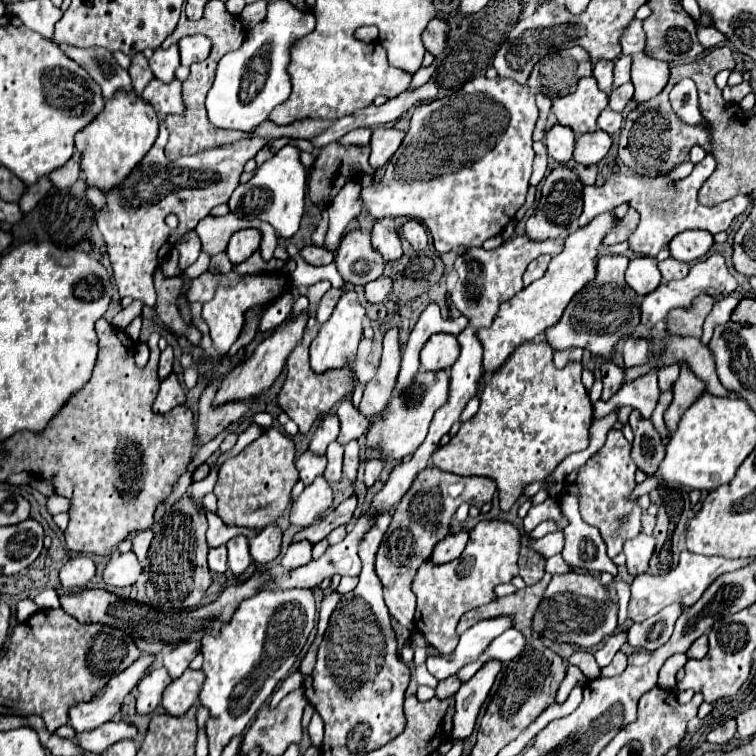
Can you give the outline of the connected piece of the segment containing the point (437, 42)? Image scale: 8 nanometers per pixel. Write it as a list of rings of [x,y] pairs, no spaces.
[[[431,19],[431,23],[427,23],[425,31],[423,31],[423,45],[425,51],[429,51],[431,55],[439,55],[445,49],[445,39],[447,39],[447,23],[443,23],[441,19]]]

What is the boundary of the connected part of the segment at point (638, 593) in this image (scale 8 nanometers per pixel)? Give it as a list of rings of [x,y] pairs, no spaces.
[[[689,551],[681,553],[681,561],[677,565],[677,569],[665,573],[665,575],[649,575],[643,573],[639,577],[633,579],[631,583],[631,601],[629,601],[629,619],[633,623],[641,623],[645,619],[649,619],[651,615],[657,615],[663,607],[671,605],[671,603],[679,603],[685,609],[689,609],[699,597],[701,593],[723,573],[727,571],[735,571],[739,567],[745,567],[747,563],[751,563],[755,559],[725,559],[725,557],[703,557],[703,555],[695,555]]]

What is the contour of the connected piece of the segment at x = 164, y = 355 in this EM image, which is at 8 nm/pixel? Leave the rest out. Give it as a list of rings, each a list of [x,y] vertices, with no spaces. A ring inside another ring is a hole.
[[[167,347],[165,351],[161,351],[161,359],[159,359],[159,379],[163,381],[167,375],[171,375],[171,367],[173,367],[173,349]]]

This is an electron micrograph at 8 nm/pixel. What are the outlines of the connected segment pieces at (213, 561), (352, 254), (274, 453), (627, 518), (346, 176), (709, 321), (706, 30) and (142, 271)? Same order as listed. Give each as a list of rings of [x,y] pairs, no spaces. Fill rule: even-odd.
[[[225,545],[209,549],[209,569],[213,573],[225,573],[227,569],[227,547]]]
[[[355,229],[343,237],[341,247],[335,253],[335,265],[347,283],[363,287],[381,277],[385,261],[371,247],[371,237]]]
[[[269,427],[257,441],[223,463],[217,485],[213,489],[219,507],[217,515],[225,525],[263,529],[283,515],[297,479],[299,473],[295,469],[293,439],[283,435],[279,429]]]
[[[609,431],[607,443],[575,473],[567,475],[565,489],[579,497],[581,517],[601,531],[601,537],[607,545],[607,555],[613,559],[621,553],[623,543],[633,539],[641,531],[641,509],[635,501],[629,501],[627,495],[635,489],[635,463],[631,459],[631,443],[623,437],[623,433]]]
[[[333,141],[329,145],[325,145],[323,149],[319,149],[315,163],[309,171],[309,199],[313,205],[325,203],[329,205],[331,199],[335,199],[335,195],[349,183],[349,181],[359,181],[363,175],[371,175],[375,177],[375,169],[367,163],[369,159],[369,145],[341,145],[339,141]]]
[[[733,295],[715,301],[715,307],[711,309],[711,313],[707,315],[705,325],[703,325],[703,337],[701,337],[701,341],[703,341],[705,345],[709,343],[709,339],[711,339],[711,335],[713,335],[713,327],[719,325],[719,323],[727,323],[727,321],[731,319],[731,313],[733,313],[733,309],[737,307],[737,303],[739,303],[739,301],[737,301]]]
[[[697,27],[697,33],[699,33],[699,41],[703,47],[707,49],[713,49],[717,45],[721,45],[727,37],[723,33],[719,33],[715,27]]]
[[[165,125],[159,127],[159,137],[155,139],[151,151],[143,157],[143,163],[127,175],[115,191],[105,191],[105,205],[97,215],[97,227],[105,237],[107,253],[113,267],[113,277],[119,287],[119,295],[143,299],[145,305],[153,307],[157,293],[153,287],[153,271],[161,265],[169,249],[175,247],[185,231],[197,227],[197,223],[209,215],[209,211],[221,203],[227,203],[233,189],[239,185],[239,177],[249,159],[253,159],[269,139],[249,137],[223,147],[205,149],[195,155],[179,157],[169,161],[163,155],[165,139],[169,137]],[[173,213],[179,219],[179,227],[171,229],[165,217]]]

